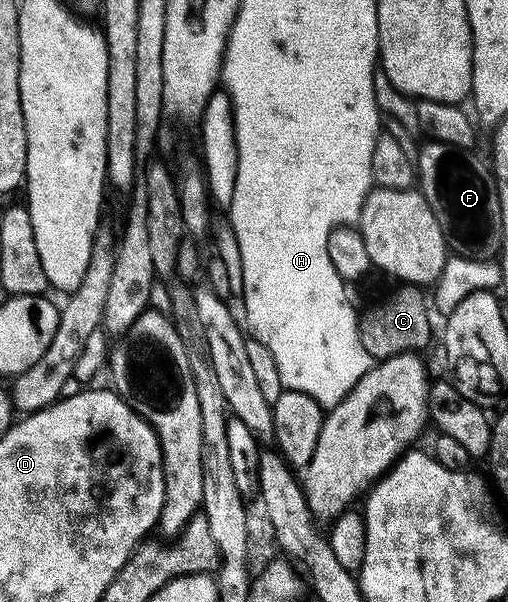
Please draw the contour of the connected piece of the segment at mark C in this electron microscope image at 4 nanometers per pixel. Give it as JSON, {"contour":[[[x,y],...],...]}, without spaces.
{"contour":[[[399,286],[398,290],[390,294],[385,301],[376,304],[365,314],[361,314],[358,321],[359,339],[362,347],[373,360],[381,361],[408,352],[421,352],[430,343],[432,327],[430,325],[430,305],[426,303],[425,293],[419,286]]]}

